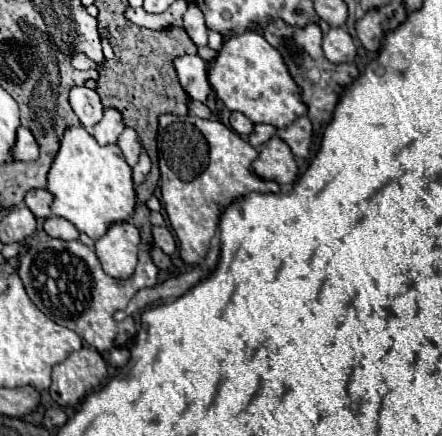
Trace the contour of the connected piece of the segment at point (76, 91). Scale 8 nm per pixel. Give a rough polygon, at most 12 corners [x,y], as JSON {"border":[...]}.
{"border":[[77,86],[69,92],[73,112],[87,130],[103,116],[95,90]]}

